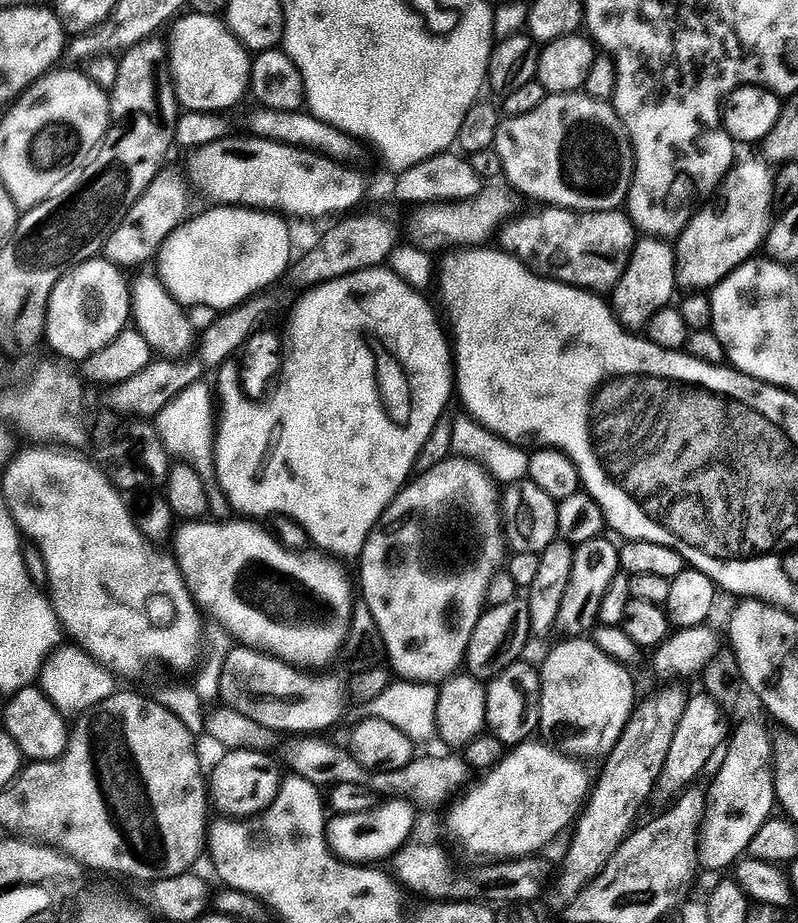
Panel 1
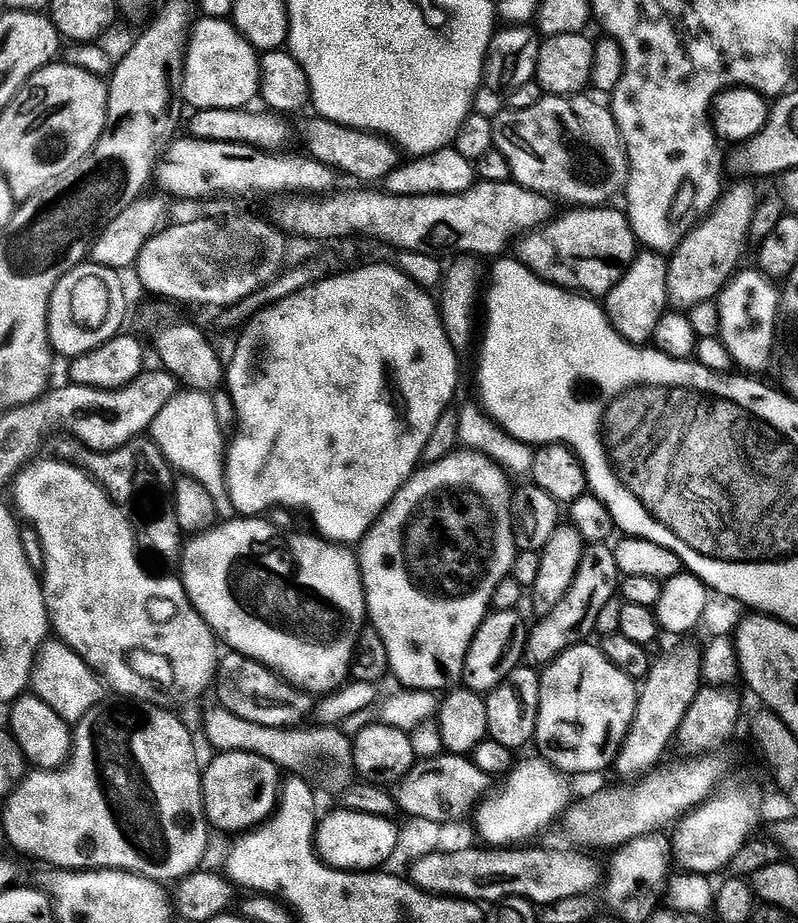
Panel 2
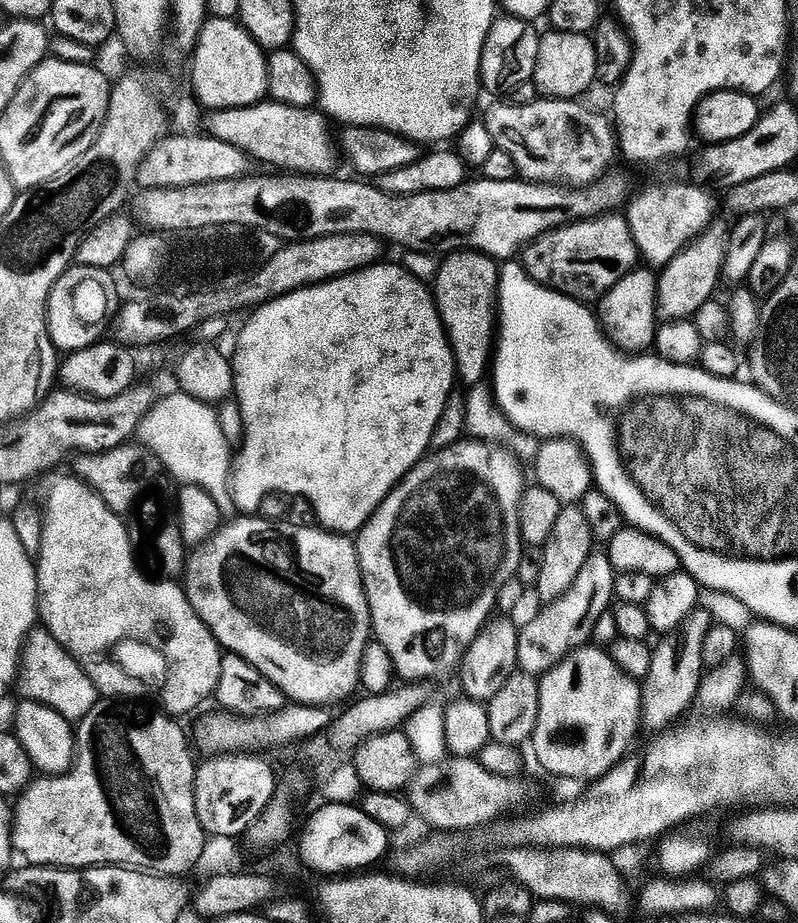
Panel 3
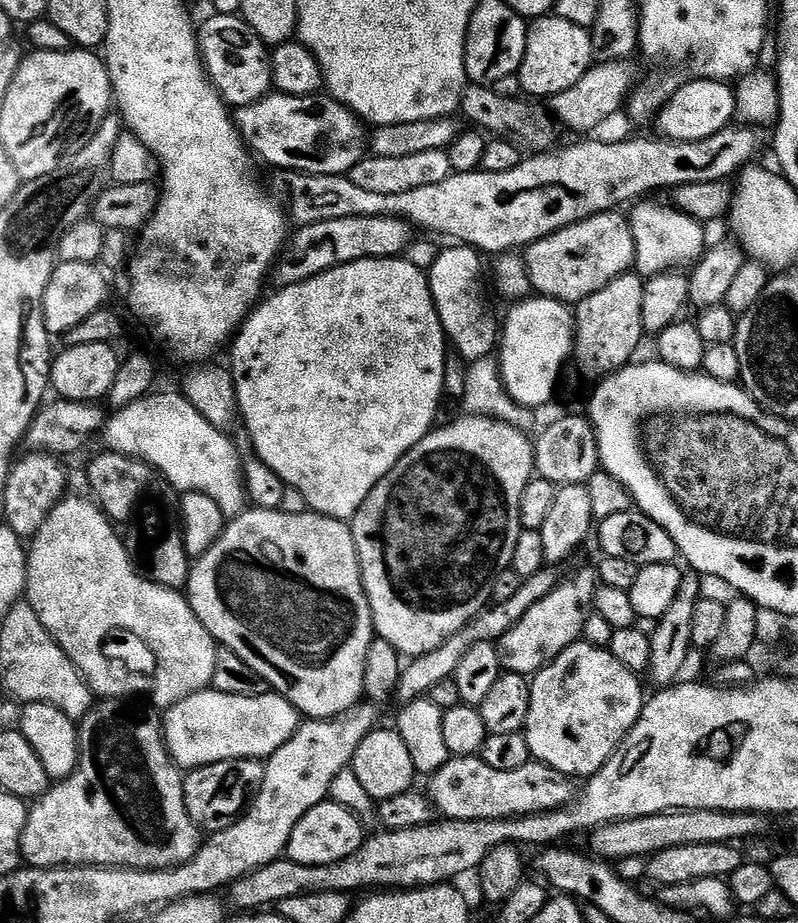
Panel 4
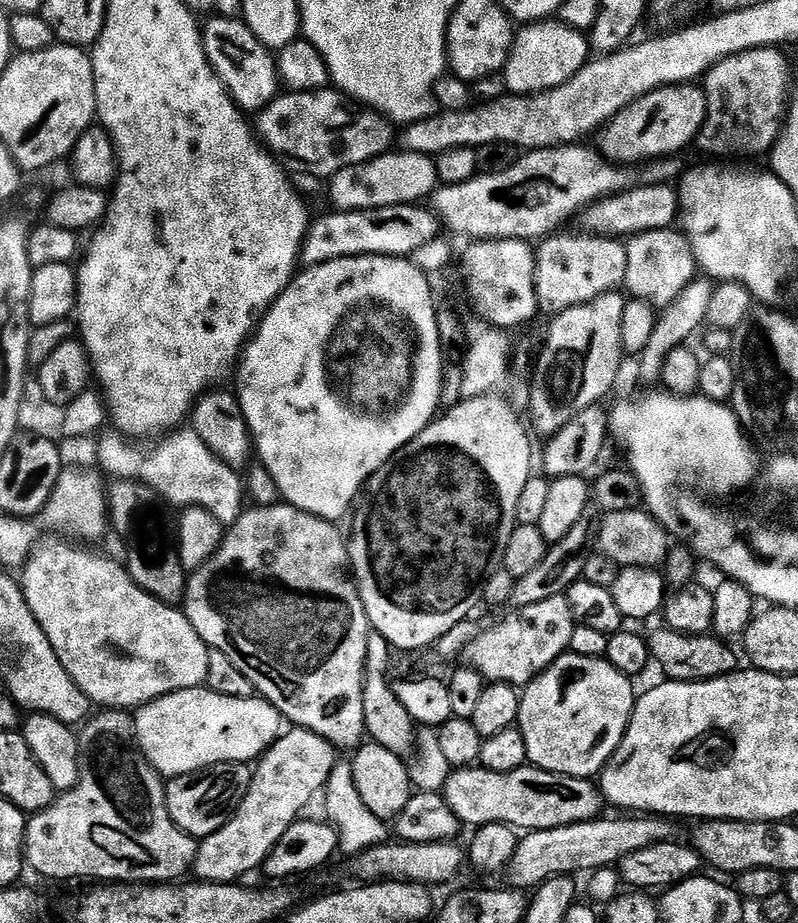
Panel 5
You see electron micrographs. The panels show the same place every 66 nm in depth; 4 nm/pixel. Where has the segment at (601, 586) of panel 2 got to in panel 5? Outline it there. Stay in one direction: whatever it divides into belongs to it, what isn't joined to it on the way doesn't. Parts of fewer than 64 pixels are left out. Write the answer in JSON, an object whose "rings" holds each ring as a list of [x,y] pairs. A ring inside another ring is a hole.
{"rings":[[[564,594],[509,611],[508,614],[505,620],[498,621],[481,636],[479,633],[467,645],[467,663],[475,668],[485,681],[526,686],[571,649],[572,635],[577,626],[576,615],[570,610],[567,595]]]}

